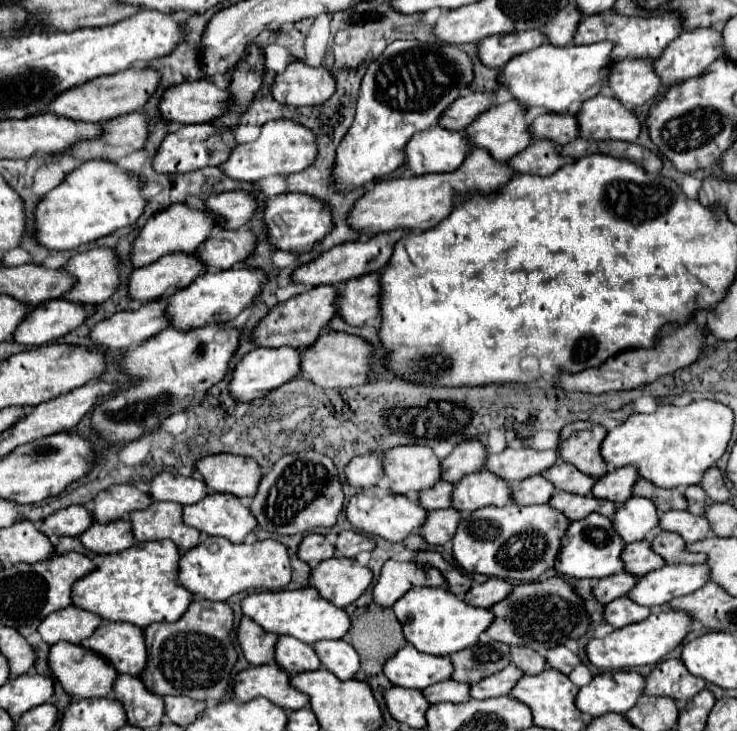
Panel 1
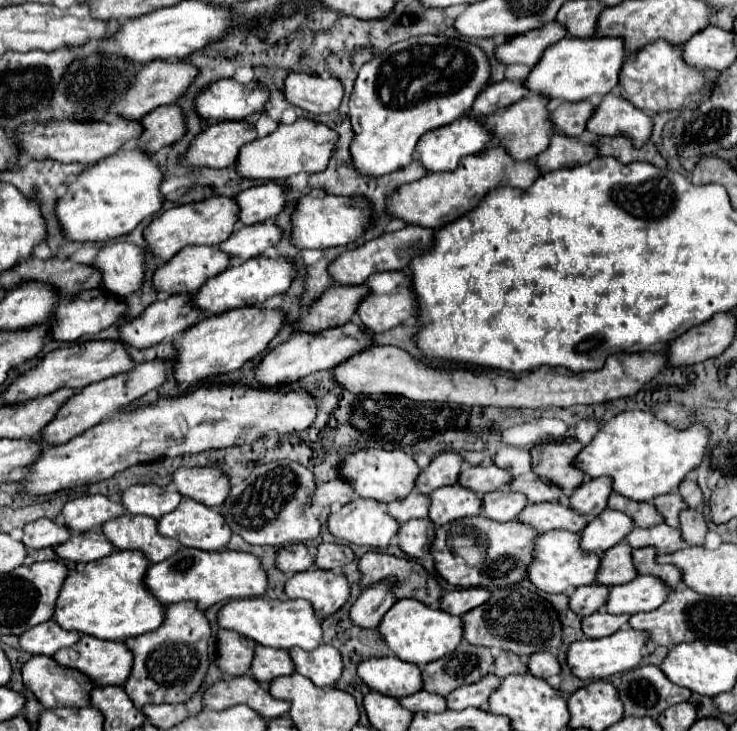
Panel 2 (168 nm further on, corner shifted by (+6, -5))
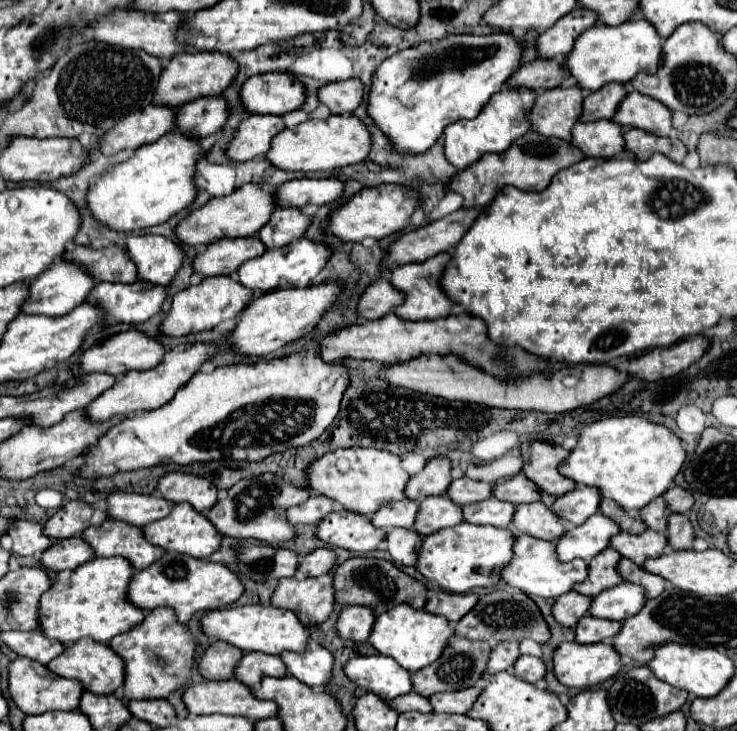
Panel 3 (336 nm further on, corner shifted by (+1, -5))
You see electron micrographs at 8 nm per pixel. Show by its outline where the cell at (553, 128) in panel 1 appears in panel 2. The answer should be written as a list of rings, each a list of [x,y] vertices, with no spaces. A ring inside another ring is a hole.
[[[562,103],[556,111],[550,113],[548,119],[554,131],[578,139],[584,133],[586,121],[590,119],[592,111],[594,111],[592,103]]]

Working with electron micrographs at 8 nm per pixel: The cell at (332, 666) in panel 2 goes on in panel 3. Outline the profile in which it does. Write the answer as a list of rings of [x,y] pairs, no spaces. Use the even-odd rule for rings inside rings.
[[[313,639],[307,641],[305,651],[301,653],[283,651],[279,657],[287,667],[287,673],[309,687],[327,685],[331,679],[333,655]]]

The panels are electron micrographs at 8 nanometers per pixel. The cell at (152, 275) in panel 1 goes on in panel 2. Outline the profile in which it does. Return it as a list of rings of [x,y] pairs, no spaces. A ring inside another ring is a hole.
[[[186,247],[154,271],[154,289],[166,295],[192,295],[228,263],[216,247]]]

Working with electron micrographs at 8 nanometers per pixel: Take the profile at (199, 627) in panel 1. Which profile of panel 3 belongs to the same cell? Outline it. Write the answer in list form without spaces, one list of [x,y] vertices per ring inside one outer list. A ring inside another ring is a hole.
[[[161,607],[149,611],[145,619],[131,631],[111,639],[109,647],[125,661],[123,687],[127,699],[165,699],[171,691],[183,687],[189,681],[197,645],[189,629],[181,623],[175,623],[175,615],[171,615],[167,607]]]

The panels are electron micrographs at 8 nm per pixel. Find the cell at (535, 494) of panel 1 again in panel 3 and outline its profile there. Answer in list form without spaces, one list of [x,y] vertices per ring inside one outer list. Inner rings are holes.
[[[489,497],[483,503],[471,503],[463,507],[463,521],[473,525],[493,525],[499,529],[507,529],[513,519],[513,509],[513,505]]]

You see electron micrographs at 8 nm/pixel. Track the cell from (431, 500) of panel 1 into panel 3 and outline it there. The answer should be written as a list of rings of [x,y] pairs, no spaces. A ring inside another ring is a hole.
[[[409,499],[393,501],[383,505],[377,513],[373,513],[371,523],[379,529],[393,529],[393,527],[411,529],[415,521],[415,511],[417,511],[415,501],[409,501]]]

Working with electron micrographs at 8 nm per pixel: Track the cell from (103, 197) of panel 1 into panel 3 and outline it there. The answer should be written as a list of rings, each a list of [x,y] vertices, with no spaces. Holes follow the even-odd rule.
[[[177,131],[163,135],[163,139],[157,139],[147,147],[139,147],[131,159],[115,165],[91,185],[87,201],[93,217],[115,231],[135,231],[165,223],[187,209],[197,197],[195,165],[205,157],[199,141],[199,137],[189,137]]]

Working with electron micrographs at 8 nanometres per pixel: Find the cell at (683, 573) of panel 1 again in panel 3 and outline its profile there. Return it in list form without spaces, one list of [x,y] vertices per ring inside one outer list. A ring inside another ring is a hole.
[[[619,583],[617,587],[611,587],[591,599],[587,615],[597,619],[609,619],[609,621],[623,621],[631,615],[635,615],[643,603],[643,587],[635,587],[633,583]]]

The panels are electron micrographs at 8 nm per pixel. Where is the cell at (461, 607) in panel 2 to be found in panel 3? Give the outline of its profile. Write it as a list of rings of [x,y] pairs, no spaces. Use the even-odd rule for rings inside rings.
[[[435,591],[429,595],[425,609],[433,615],[443,615],[447,621],[459,621],[463,615],[467,615],[473,605],[477,603],[477,595],[451,595],[447,591]]]

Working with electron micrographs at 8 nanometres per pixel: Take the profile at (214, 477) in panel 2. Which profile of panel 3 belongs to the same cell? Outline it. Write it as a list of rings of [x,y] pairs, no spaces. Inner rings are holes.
[[[167,473],[159,479],[157,491],[169,503],[189,503],[195,511],[203,513],[217,501],[217,489],[211,481],[187,473]]]

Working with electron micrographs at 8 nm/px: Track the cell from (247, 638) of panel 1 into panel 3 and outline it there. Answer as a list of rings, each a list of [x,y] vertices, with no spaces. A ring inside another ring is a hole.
[[[215,641],[201,653],[197,669],[199,669],[201,677],[209,679],[209,681],[231,679],[233,677],[231,671],[235,669],[239,655],[243,655],[243,651],[239,651],[237,647],[231,647],[229,643]]]

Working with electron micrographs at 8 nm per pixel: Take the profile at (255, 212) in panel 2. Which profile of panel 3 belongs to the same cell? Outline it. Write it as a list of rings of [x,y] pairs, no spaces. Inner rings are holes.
[[[337,177],[293,179],[277,187],[277,203],[291,207],[327,205],[343,195],[343,181]]]

